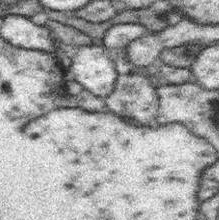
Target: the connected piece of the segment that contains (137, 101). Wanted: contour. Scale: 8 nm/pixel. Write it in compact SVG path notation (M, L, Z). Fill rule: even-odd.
M119 74L115 88L104 97L106 110L125 118L131 126L149 126L159 110L158 95L152 83L143 74Z

